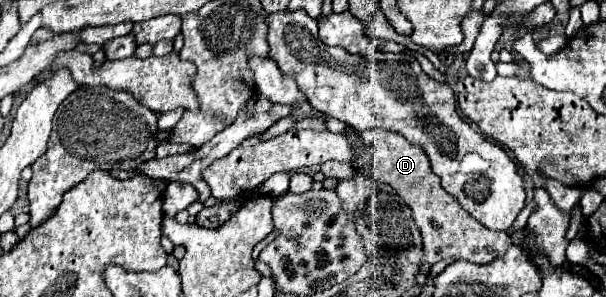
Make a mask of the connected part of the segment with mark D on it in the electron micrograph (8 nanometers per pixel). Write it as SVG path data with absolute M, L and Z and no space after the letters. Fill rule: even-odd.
M369 129L359 131L355 137L361 139L363 149L371 155L371 165L367 169L367 175L375 181L391 185L397 195L411 207L413 219L423 235L425 255L427 263L435 265L439 259L465 259L477 265L489 265L495 261L495 257L503 257L507 249L511 247L511 237L507 231L489 231L485 225L475 221L461 205L451 197L451 193L445 193L439 185L439 177L431 171L429 159L423 153L421 147L411 145L405 137L387 131L387 129Z

